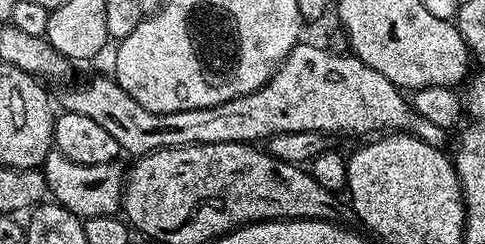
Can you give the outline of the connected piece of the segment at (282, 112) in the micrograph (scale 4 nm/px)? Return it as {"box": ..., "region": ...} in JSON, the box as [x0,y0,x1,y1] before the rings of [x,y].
{"box":[58,41,448,156],"region":[[[302,41],[292,49],[273,75],[256,92],[228,100],[212,108],[156,113],[146,111],[142,103],[130,99],[111,76],[92,77],[81,85],[72,85],[58,97],[63,112],[87,115],[94,119],[118,143],[125,154],[144,156],[154,150],[178,146],[213,145],[222,142],[244,144],[267,141],[276,134],[310,131],[330,133],[408,132],[436,148],[445,148],[448,131],[423,118],[396,85],[370,68],[355,54],[334,54]]]}

